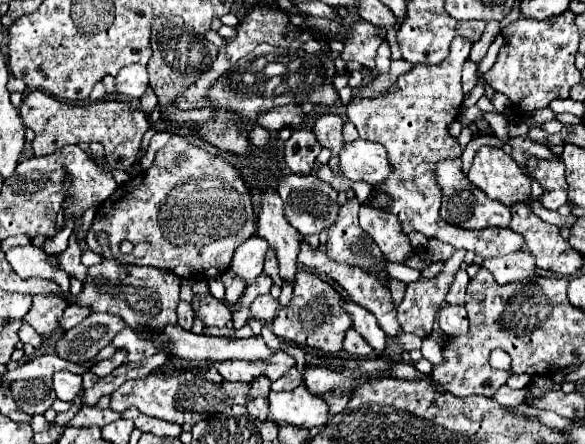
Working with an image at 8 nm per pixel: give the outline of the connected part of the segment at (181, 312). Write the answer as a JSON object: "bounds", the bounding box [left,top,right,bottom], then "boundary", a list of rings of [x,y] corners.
{"bounds":[177,301,193,329],"boundary":[[[181,301],[179,307],[177,307],[177,317],[179,317],[179,325],[181,327],[191,329],[191,325],[193,325],[193,309],[191,309],[191,303]]]}

